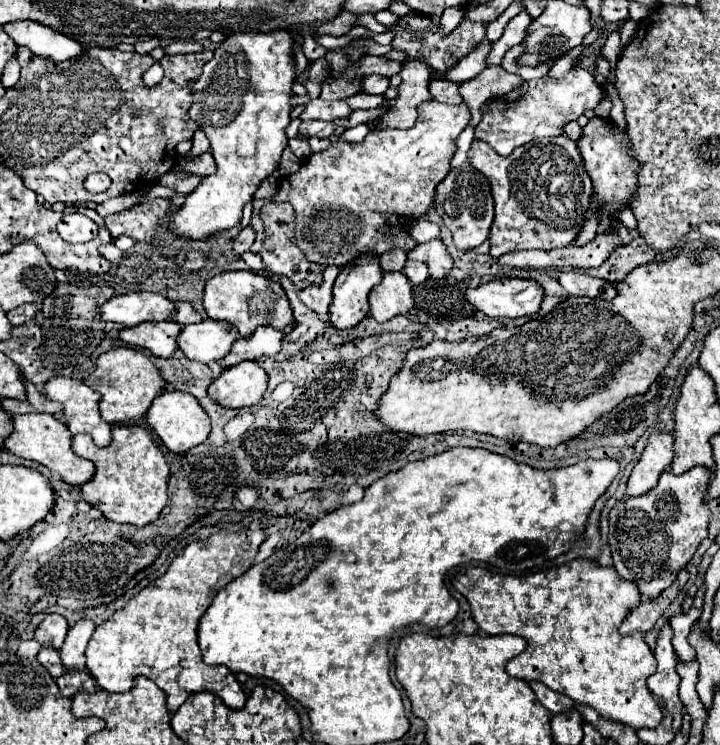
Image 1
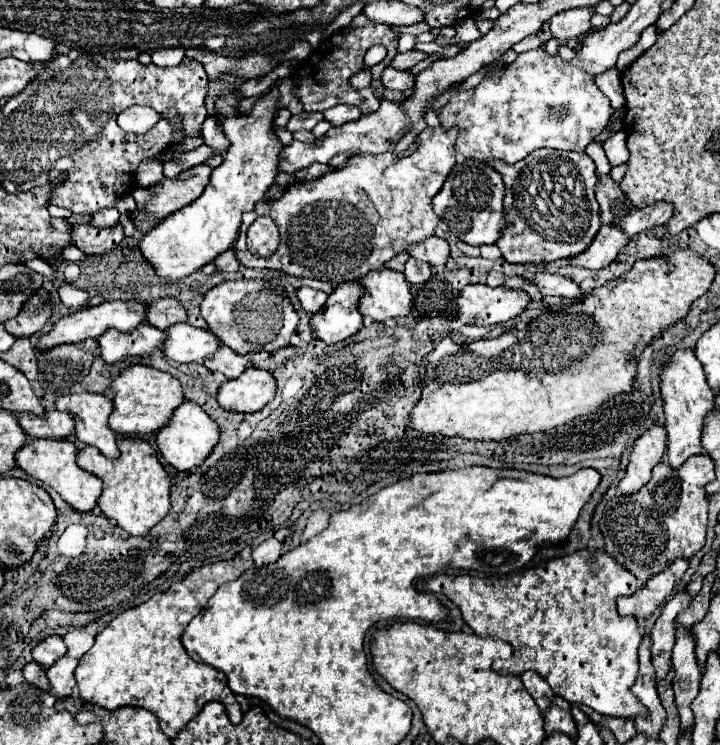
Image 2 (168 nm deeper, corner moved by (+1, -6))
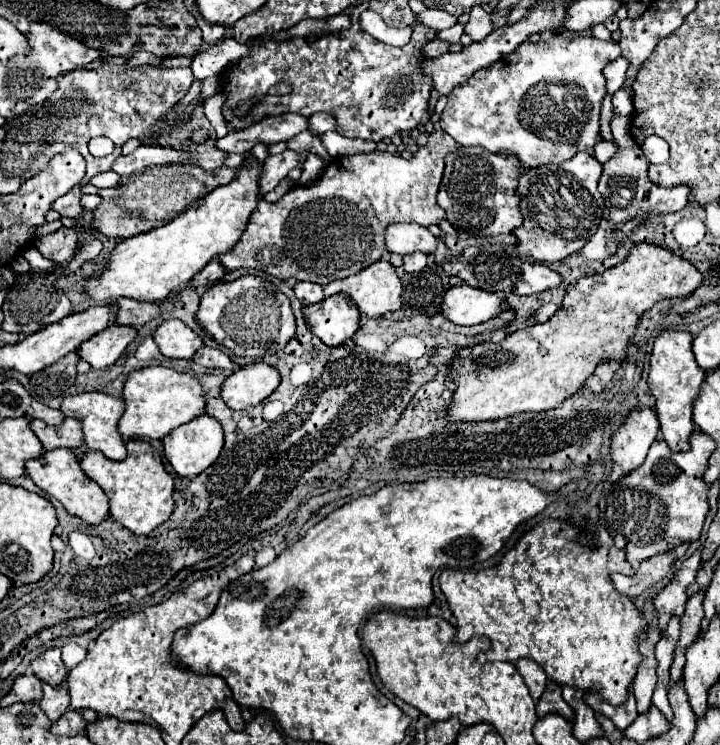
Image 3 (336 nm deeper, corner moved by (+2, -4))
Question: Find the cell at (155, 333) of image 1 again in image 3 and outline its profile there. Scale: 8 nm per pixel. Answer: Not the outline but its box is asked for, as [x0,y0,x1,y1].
[77,324,137,368]

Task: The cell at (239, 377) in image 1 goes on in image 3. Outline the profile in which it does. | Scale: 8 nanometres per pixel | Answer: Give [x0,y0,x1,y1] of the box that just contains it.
[221,364,281,410]

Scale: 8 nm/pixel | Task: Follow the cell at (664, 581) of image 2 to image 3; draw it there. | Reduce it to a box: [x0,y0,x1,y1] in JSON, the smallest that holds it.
[611,542,689,598]

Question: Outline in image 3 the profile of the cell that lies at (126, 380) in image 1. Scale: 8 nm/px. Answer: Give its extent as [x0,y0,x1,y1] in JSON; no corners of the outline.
[119,366,207,440]

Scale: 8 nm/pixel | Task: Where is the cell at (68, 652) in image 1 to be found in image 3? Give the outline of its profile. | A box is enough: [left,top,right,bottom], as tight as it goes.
[39,684,69,722]

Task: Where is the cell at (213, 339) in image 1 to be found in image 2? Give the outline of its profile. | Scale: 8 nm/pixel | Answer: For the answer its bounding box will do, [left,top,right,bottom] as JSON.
[164,324,220,364]

